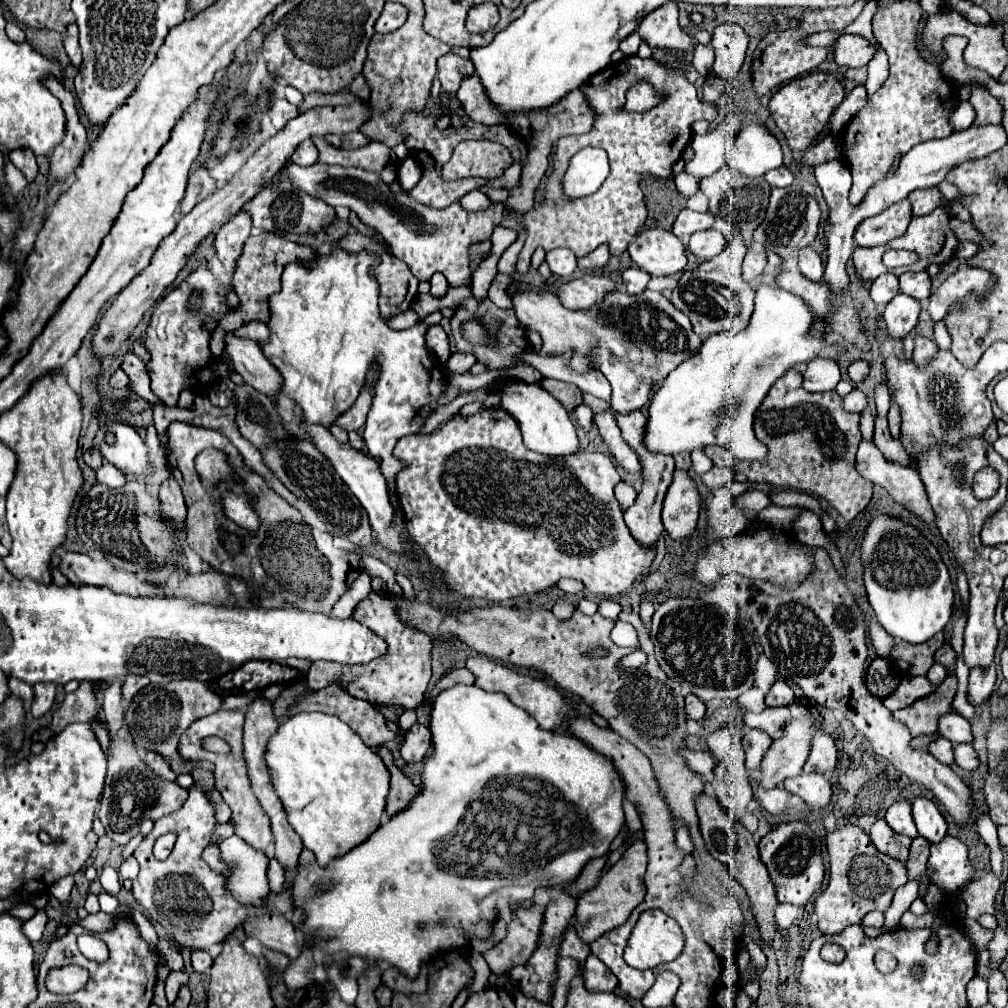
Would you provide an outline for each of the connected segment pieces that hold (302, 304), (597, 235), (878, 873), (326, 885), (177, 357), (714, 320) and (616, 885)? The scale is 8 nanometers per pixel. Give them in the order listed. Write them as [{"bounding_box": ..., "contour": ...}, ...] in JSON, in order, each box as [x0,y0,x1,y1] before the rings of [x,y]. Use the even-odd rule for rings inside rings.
[{"bounding_box":[262,250,458,482],"contour":[[[332,250],[326,256],[320,256],[316,262],[308,264],[288,264],[282,272],[282,290],[270,296],[270,342],[262,346],[268,360],[280,370],[284,376],[284,388],[276,402],[278,412],[282,416],[284,428],[296,436],[304,438],[296,424],[296,416],[292,412],[294,404],[298,404],[308,422],[320,422],[330,426],[340,412],[344,412],[358,398],[360,390],[368,384],[368,372],[376,370],[378,378],[372,382],[374,395],[372,406],[365,423],[364,437],[366,448],[374,458],[380,458],[380,471],[387,482],[394,482],[397,474],[404,468],[404,462],[392,456],[394,444],[408,434],[416,434],[424,420],[416,420],[420,412],[428,406],[428,416],[434,412],[438,404],[446,404],[458,396],[458,390],[448,390],[446,376],[442,364],[432,360],[426,350],[424,334],[426,326],[416,324],[408,330],[392,330],[378,314],[378,284],[370,278],[368,270],[376,264],[376,256],[370,252],[350,254],[346,250]]]},{"bounding_box":[518,56,718,272],"contour":[[[638,56],[622,58],[606,66],[602,72],[592,76],[584,86],[590,106],[600,114],[588,134],[580,136],[564,136],[558,140],[558,152],[554,156],[554,170],[546,180],[546,188],[542,192],[544,202],[532,208],[522,222],[528,228],[526,244],[518,258],[518,272],[526,272],[530,266],[530,256],[538,246],[544,250],[566,246],[576,252],[576,256],[586,256],[600,244],[608,244],[612,254],[622,254],[626,246],[634,240],[638,230],[646,220],[646,206],[642,200],[642,190],[638,186],[642,174],[650,176],[670,176],[674,162],[686,150],[692,138],[692,122],[694,120],[714,120],[718,116],[716,104],[700,102],[696,88],[684,78],[682,72],[670,70],[668,66],[660,66],[656,60],[640,60]],[[638,82],[652,82],[654,90],[662,96],[660,104],[652,110],[634,114],[634,112],[618,112],[626,102],[628,88]],[[586,146],[598,146],[608,152],[610,176],[604,180],[596,194],[568,200],[562,196],[562,176],[568,168],[568,160]]]},{"bounding_box":[814,824,908,934],"contour":[[[854,824],[836,826],[832,832],[826,832],[826,850],[830,862],[830,880],[814,902],[818,928],[822,934],[838,934],[846,926],[860,924],[864,914],[872,910],[888,910],[896,888],[908,880],[906,862],[892,860],[892,856],[876,852],[870,836]]]},{"bounding_box":[294,684,624,976],"contour":[[[456,684],[452,688],[442,690],[436,700],[434,708],[430,714],[430,732],[432,732],[432,742],[434,742],[434,754],[432,758],[424,764],[424,782],[422,782],[422,792],[412,800],[410,808],[396,814],[392,820],[388,820],[384,826],[380,826],[366,842],[358,844],[352,848],[346,856],[334,860],[328,868],[320,868],[318,864],[310,864],[306,868],[300,866],[300,874],[294,880],[294,900],[300,908],[306,912],[306,932],[312,936],[314,948],[322,950],[326,954],[324,966],[328,968],[334,964],[332,958],[338,952],[348,952],[352,958],[366,958],[366,960],[386,960],[392,966],[400,968],[406,976],[416,976],[420,970],[420,964],[426,962],[432,954],[440,950],[450,950],[450,948],[462,948],[466,946],[472,938],[484,938],[490,932],[490,924],[496,918],[498,906],[496,900],[500,896],[510,898],[510,906],[518,906],[520,902],[532,900],[534,888],[538,886],[558,886],[568,880],[576,880],[580,870],[586,866],[588,860],[598,858],[608,852],[610,842],[616,838],[622,822],[624,822],[624,812],[622,812],[622,796],[624,796],[624,784],[620,776],[616,774],[612,762],[608,762],[602,754],[594,752],[592,748],[584,746],[578,738],[564,736],[558,732],[546,732],[540,730],[536,720],[530,718],[522,708],[514,706],[506,694],[500,692],[484,692],[478,686],[464,686]]]},{"bounding_box":[144,266,234,406],"contour":[[[200,266],[194,270],[178,288],[170,290],[156,306],[152,314],[150,328],[146,330],[146,340],[144,344],[148,346],[152,360],[148,366],[150,374],[150,388],[152,392],[166,404],[166,406],[176,406],[178,396],[184,388],[202,394],[210,390],[216,382],[222,378],[216,376],[216,364],[226,364],[228,366],[228,376],[234,372],[232,360],[228,360],[228,354],[222,352],[220,358],[214,358],[210,352],[210,336],[212,330],[204,326],[204,318],[216,318],[230,312],[230,306],[226,304],[226,294],[234,290],[232,284],[222,284],[216,280],[216,276],[206,268]]]},{"bounding_box":[670,236,754,338],"contour":[[[738,236],[728,238],[724,252],[702,262],[698,268],[684,272],[674,288],[670,302],[692,320],[692,330],[698,336],[704,338],[720,330],[730,330],[736,334],[746,328],[754,310],[754,290],[740,276],[740,264],[746,256],[746,250],[746,244]]]},{"bounding_box":[576,840,646,944],"contour":[[[644,840],[634,842],[624,856],[610,866],[608,870],[602,872],[598,878],[598,884],[590,890],[586,890],[578,898],[576,906],[576,932],[580,932],[580,940],[590,944],[592,940],[600,938],[604,932],[610,932],[612,928],[624,924],[630,916],[630,912],[644,900],[646,886],[644,886],[644,872],[646,872],[646,844]]]}]

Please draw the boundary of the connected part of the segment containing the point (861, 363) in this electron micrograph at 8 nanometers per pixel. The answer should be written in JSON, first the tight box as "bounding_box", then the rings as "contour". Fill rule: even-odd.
{"bounding_box":[848,360,868,386],"contour":[[[858,360],[858,362],[854,362],[854,364],[850,364],[848,366],[848,370],[852,372],[852,376],[848,374],[848,378],[850,378],[850,382],[854,384],[854,386],[858,386],[860,382],[864,382],[866,380],[866,376],[868,376],[868,362],[866,360]],[[856,376],[856,378],[854,378]]]}

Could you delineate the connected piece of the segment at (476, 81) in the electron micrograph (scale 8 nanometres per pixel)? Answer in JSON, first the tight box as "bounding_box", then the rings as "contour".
{"bounding_box":[456,74,504,124],"contour":[[[472,74],[472,76],[464,78],[464,82],[460,82],[456,96],[460,98],[468,116],[476,122],[498,124],[504,118],[504,114],[498,112],[496,104],[492,104],[488,100],[488,94],[484,92],[484,86],[480,84],[480,78],[476,74]]]}

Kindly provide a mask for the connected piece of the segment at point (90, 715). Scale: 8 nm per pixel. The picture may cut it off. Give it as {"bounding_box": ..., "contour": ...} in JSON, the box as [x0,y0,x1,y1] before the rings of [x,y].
{"bounding_box":[52,682,102,734],"contour":[[[80,682],[78,690],[66,694],[62,706],[54,712],[52,718],[52,732],[60,734],[68,724],[74,722],[88,723],[98,717],[102,709],[101,702],[92,694],[90,682]]]}

